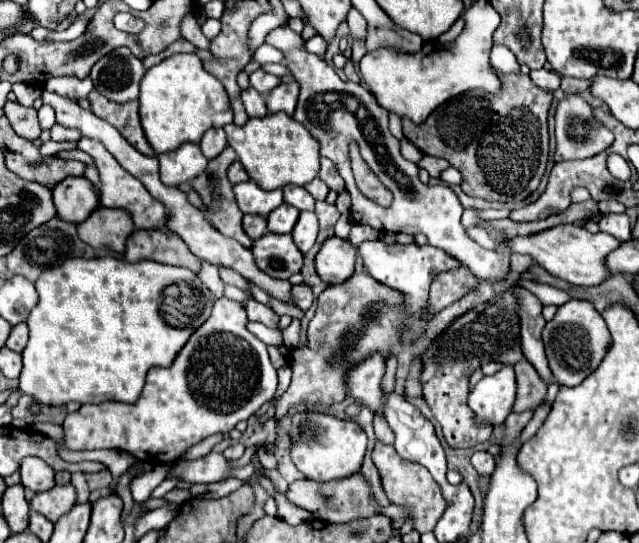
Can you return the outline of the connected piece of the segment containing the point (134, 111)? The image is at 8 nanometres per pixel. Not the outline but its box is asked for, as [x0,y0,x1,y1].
[91,93,155,155]

